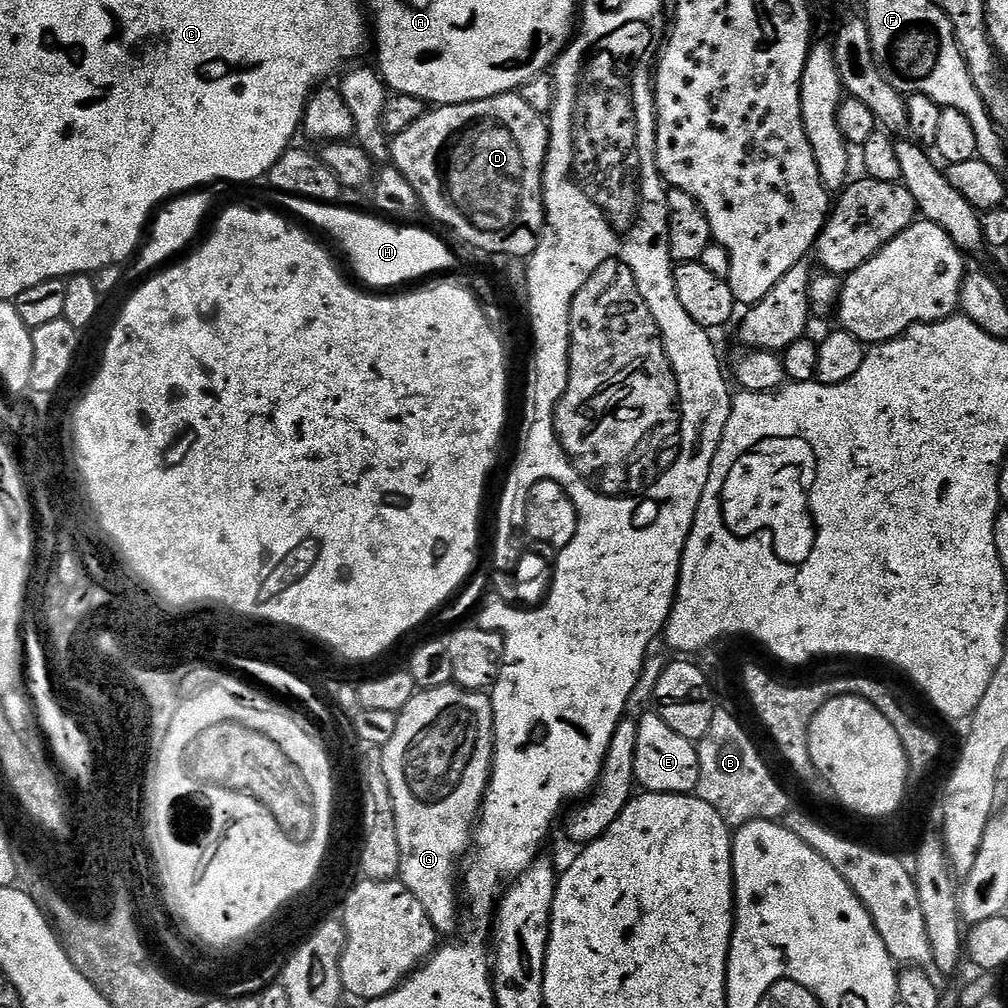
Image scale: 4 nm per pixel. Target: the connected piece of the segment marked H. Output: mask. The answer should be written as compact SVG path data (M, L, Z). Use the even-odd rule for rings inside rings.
M296 198L291 201L291 204L293 210L302 219L309 220L314 227L321 228L324 232L329 232L344 247L345 254L352 259L357 274L369 284L367 285L369 289L396 290L399 289L396 288L399 284L404 284L407 280L416 280L419 276L432 276L435 272L444 272L456 260L455 254L434 233L427 232L424 228L397 226L375 215L363 216L360 212L351 212L348 208L315 200Z

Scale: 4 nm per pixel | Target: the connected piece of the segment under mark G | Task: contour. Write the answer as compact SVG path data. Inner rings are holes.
M453 682L417 691L416 696L406 702L396 721L398 727L394 729L394 738L390 738L390 742L386 742L380 752L380 765L386 786L390 786L394 822L398 826L398 879L404 883L406 890L410 890L410 894L414 894L414 898L418 898L418 902L422 902L422 910L426 910L437 933L444 934L456 928L458 861L467 857L473 847L480 805L484 802L488 779L492 776L492 701L485 693L459 688Z

